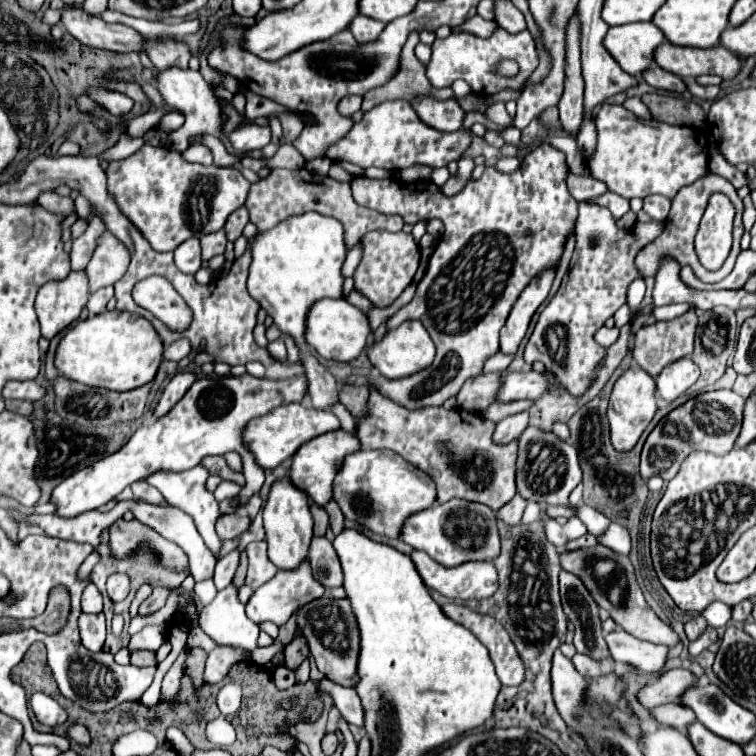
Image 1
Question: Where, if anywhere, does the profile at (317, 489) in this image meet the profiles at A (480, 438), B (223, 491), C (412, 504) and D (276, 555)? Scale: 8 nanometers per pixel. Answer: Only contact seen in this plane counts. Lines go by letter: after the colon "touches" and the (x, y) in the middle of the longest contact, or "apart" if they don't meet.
A: touches (358, 440)
B: apart
C: touches (337, 470)
D: touches (298, 488)

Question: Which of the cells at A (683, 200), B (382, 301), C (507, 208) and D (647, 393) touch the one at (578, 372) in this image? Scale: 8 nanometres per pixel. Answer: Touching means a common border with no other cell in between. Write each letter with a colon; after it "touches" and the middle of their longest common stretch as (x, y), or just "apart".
A: touches (644, 247)
B: apart
C: touches (577, 218)
D: apart

